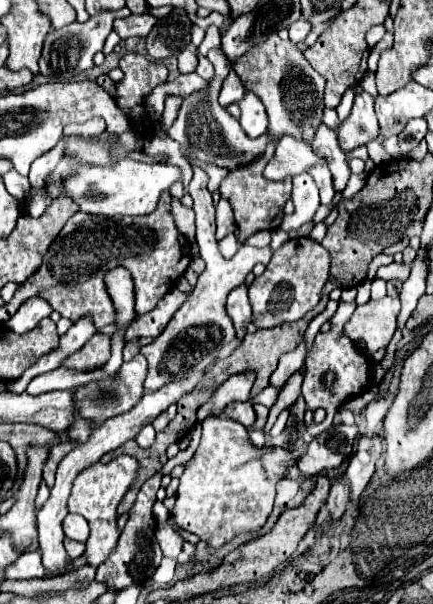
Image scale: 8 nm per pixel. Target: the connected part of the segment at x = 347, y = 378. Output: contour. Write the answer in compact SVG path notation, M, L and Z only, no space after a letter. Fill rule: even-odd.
M340 301L338 311L330 319L330 323L332 323L330 333L318 333L318 337L314 341L314 349L312 349L310 357L306 359L306 375L304 375L304 383L302 383L302 395L306 399L306 405L310 411L316 411L318 407L326 409L326 419L322 423L313 422L307 427L307 432L313 437L319 435L314 432L324 432L330 429L332 417L338 411L338 407L344 401L362 395L362 391L366 391L372 381L372 375L370 375L372 365L368 363L366 355L362 355L358 351L356 343L344 335L344 325L352 317L354 309L356 309L356 303L342 303Z

